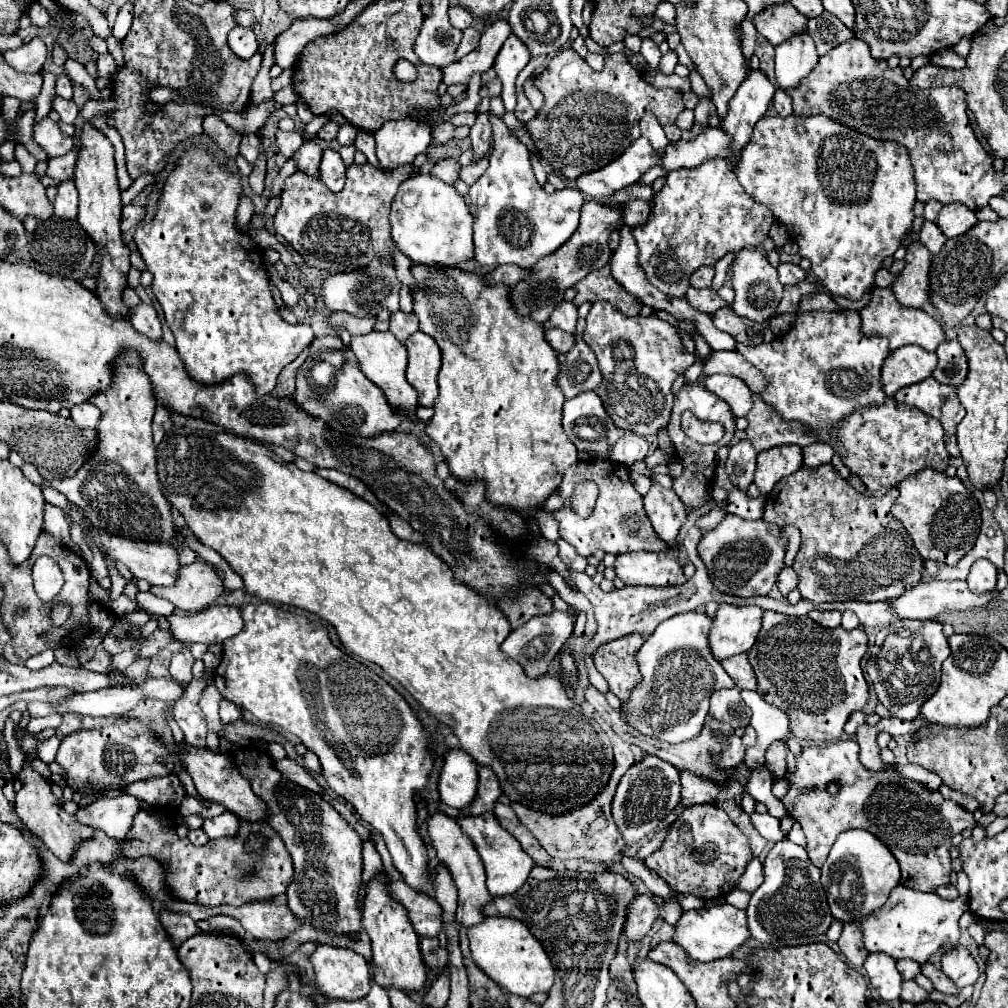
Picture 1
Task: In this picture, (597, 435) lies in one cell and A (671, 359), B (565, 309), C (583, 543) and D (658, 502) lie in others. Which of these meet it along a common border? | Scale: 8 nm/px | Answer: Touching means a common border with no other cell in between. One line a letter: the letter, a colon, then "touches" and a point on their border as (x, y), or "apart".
A: touches (606, 412)
B: apart
C: touches (601, 461)
D: apart

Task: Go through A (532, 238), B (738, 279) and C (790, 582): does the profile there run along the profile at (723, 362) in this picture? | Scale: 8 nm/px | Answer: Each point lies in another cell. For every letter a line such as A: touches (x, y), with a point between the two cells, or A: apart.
A: apart
B: apart
C: apart

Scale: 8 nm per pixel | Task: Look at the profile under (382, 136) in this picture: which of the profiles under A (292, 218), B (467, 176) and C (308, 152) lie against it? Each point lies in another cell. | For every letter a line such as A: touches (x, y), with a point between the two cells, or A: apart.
A: touches (395, 168)
B: apart
C: apart

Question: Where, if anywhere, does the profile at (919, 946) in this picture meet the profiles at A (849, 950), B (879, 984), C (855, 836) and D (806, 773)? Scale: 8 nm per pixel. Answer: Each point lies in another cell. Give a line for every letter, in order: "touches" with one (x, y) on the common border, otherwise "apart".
A: touches (863, 939)
B: touches (885, 954)
C: touches (880, 906)
D: touches (909, 888)

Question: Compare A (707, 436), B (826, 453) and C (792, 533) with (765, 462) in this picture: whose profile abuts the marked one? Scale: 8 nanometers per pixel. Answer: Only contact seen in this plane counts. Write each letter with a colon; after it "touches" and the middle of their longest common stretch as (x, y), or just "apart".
A: apart
B: touches (802, 456)
C: apart

